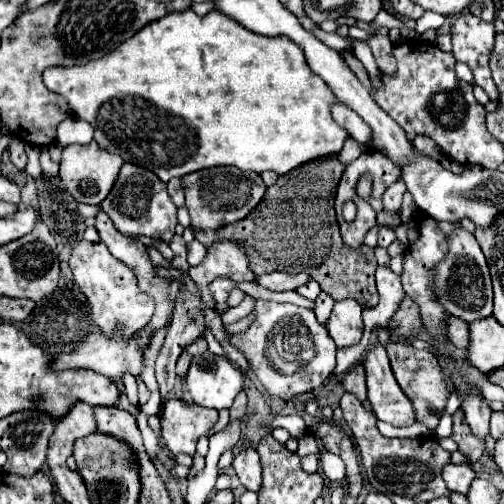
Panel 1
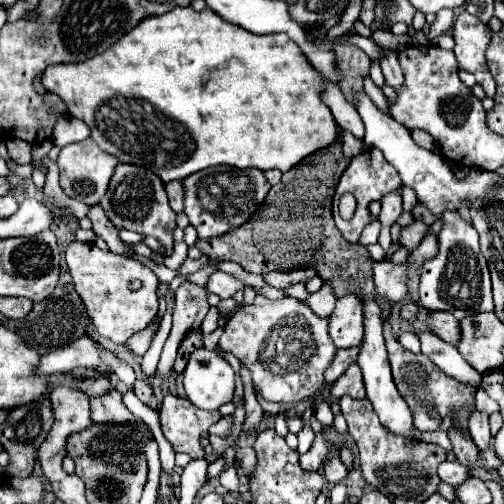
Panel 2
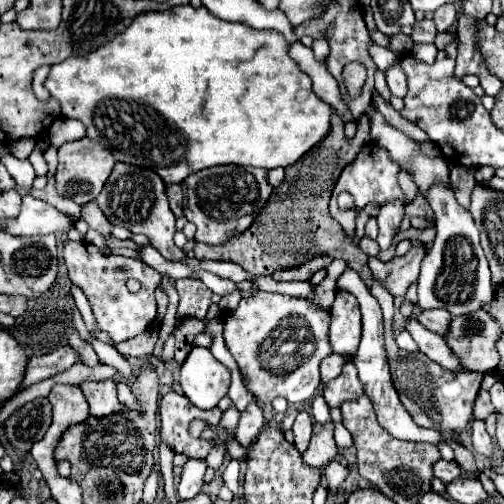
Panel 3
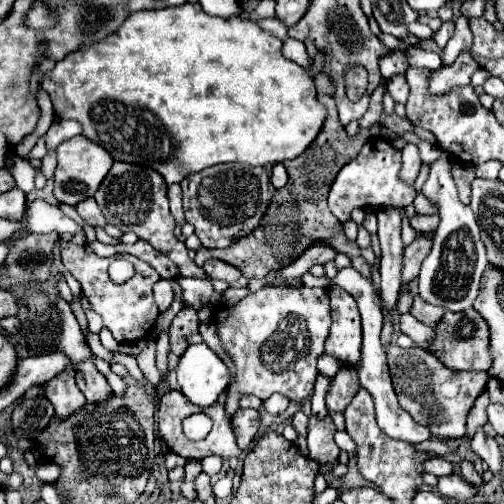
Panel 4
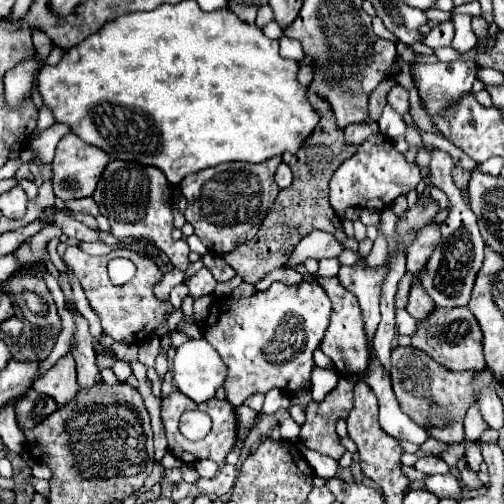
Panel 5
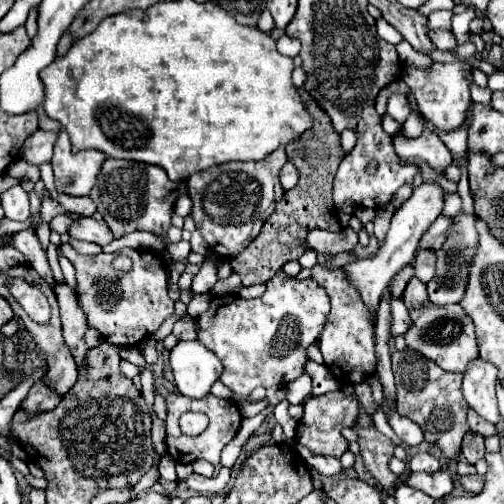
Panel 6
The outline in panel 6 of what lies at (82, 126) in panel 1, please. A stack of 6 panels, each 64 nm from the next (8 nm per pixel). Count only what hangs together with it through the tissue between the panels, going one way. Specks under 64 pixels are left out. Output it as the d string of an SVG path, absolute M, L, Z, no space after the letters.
M36 130L20 148L20 158L28 164L40 166L42 162L50 162L52 158L52 146L56 142L56 134Z

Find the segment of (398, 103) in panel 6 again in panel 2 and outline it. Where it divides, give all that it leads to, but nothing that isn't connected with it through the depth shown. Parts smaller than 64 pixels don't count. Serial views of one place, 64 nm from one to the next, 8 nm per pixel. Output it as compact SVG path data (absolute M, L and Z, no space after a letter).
M386 50L380 66L382 66L382 74L384 74L384 78L386 78L386 84L390 84L394 90L400 90L402 84L404 84L404 74L402 74L402 68L400 68L400 64L398 64L396 52Z

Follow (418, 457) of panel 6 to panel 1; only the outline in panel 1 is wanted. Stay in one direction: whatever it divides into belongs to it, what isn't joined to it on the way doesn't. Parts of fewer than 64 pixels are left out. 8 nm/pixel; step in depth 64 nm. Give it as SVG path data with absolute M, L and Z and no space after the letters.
M446 464L442 468L442 478L450 490L466 494L468 484L476 478L476 472L468 464Z

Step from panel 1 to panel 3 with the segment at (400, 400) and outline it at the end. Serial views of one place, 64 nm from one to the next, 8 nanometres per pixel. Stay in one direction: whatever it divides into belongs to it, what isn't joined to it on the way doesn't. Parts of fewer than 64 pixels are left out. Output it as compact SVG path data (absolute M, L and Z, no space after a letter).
M346 268L342 272L342 276L336 280L336 286L338 290L346 290L350 292L358 304L360 304L360 312L362 312L362 342L360 342L360 348L354 356L354 364L358 368L358 374L360 374L360 382L364 386L364 392L368 394L368 398L372 400L374 404L374 410L376 410L376 416L378 416L378 422L380 426L392 434L394 438L398 440L410 440L410 442L438 442L442 440L440 432L432 432L432 430L422 430L414 420L412 416L406 412L406 408L400 404L400 398L394 390L394 384L392 384L392 378L390 378L390 368L388 368L388 360L386 360L386 350L384 350L384 336L382 336L382 312L380 312L380 304L378 300L370 294L370 288L364 284L364 280L352 270L352 268Z

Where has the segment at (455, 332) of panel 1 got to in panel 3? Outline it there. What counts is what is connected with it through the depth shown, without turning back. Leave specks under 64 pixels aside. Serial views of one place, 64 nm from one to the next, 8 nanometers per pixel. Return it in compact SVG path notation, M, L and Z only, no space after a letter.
M442 308L440 310L420 310L418 312L418 322L424 324L428 330L438 332L440 336L444 336L444 332L448 328L448 320L450 320L450 314L444 312Z

